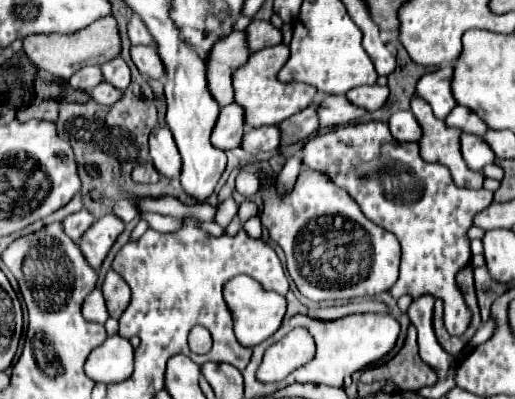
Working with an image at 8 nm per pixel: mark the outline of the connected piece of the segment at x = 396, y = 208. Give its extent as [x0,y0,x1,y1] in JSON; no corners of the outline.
[303,121,491,335]

